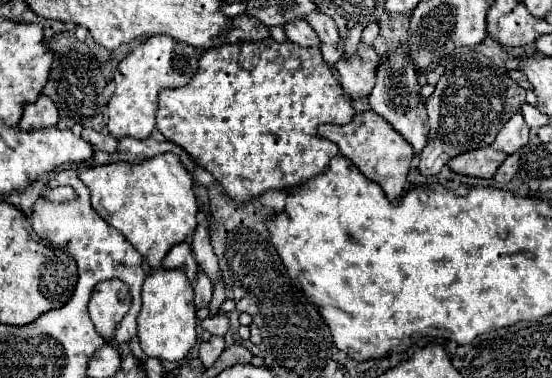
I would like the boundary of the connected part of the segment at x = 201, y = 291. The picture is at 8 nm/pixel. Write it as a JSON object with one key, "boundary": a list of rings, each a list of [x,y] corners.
{"boundary":[[[199,270],[199,274],[197,274],[197,278],[193,282],[193,290],[195,290],[195,306],[197,308],[207,308],[209,302],[211,302],[213,284],[203,270]]]}

